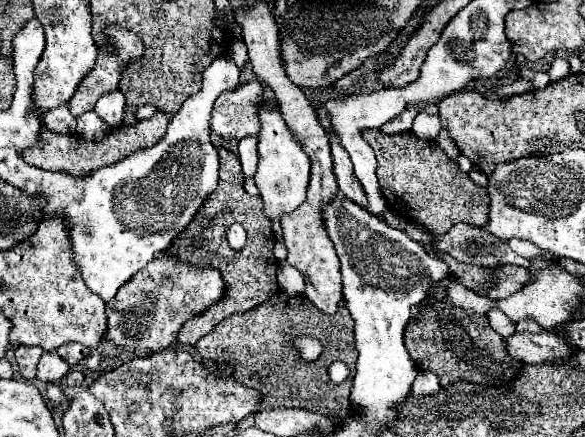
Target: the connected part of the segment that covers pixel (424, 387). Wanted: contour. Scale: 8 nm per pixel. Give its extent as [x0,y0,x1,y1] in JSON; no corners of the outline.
[411,371,441,397]

